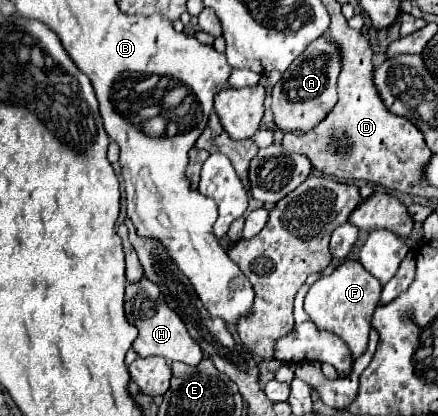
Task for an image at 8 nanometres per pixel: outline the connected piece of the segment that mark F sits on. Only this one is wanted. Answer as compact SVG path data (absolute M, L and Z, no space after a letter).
M342 261L332 275L320 277L308 291L304 309L310 315L310 319L326 331L334 331L338 337L342 337L354 357L360 357L366 351L368 345L368 333L370 333L370 319L372 313L380 301L382 285L376 277L372 277L360 261Z

